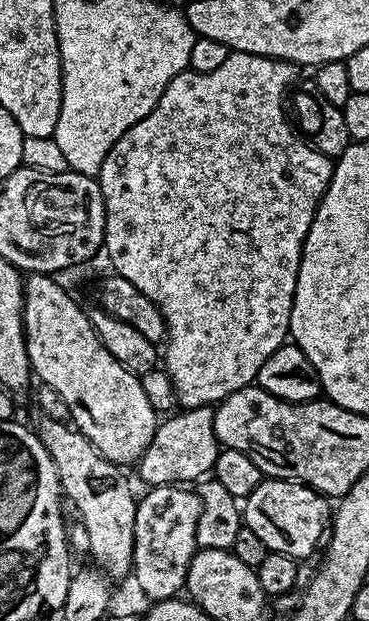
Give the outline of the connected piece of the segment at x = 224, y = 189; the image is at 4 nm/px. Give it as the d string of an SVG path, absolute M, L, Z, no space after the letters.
M231 51L225 57L225 62L219 68L213 69L213 73L197 73L190 69L183 71L177 77L173 77L173 81L169 81L165 93L161 93L161 101L157 101L157 105L153 105L151 112L141 121L137 121L137 125L133 125L133 129L125 132L121 137L121 141L117 141L117 145L113 145L113 149L109 149L109 153L99 170L97 178L99 188L103 194L103 204L107 210L105 213L105 233L103 234L105 255L111 258L111 263L115 266L112 267L114 274L125 277L125 281L133 281L133 285L137 285L137 289L141 289L141 293L145 293L145 297L149 297L149 301L153 301L153 305L157 305L157 309L163 314L165 348L167 347L167 352L165 350L162 352L161 359L164 364L167 362L165 370L167 376L171 378L171 384L175 390L175 398L180 408L190 409L193 407L218 405L225 397L237 393L237 389L252 386L259 378L261 365L265 365L265 361L278 347L282 347L284 343L288 342L291 329L293 297L297 289L297 273L299 272L299 262L303 256L303 242L309 233L309 225L313 225L315 210L319 208L319 202L323 200L323 195L327 192L327 186L335 172L332 156L321 153L316 147L311 146L289 122L288 108L287 111L283 108L283 98L287 95L287 86L295 79L295 71L297 71L297 67L294 63L284 63L282 59L266 59L263 55L250 55L240 51Z

